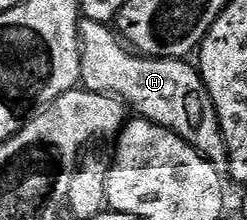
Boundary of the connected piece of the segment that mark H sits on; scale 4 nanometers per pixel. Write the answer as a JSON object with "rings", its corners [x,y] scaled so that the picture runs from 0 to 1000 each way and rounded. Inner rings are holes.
{"rings":[[[328,91],[324,386],[372,423],[482,441],[506,482],[538,477],[571,536],[721,614],[862,750],[919,755],[923,691],[866,468],[798,300],[761,286],[709,259],[579,255],[522,218],[425,100]]]}

